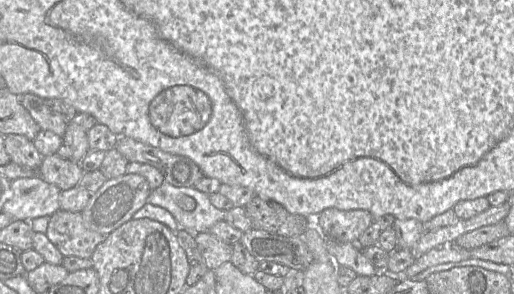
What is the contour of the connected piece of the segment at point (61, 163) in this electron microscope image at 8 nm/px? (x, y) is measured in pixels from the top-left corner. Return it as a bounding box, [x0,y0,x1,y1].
[38,154,84,191]

